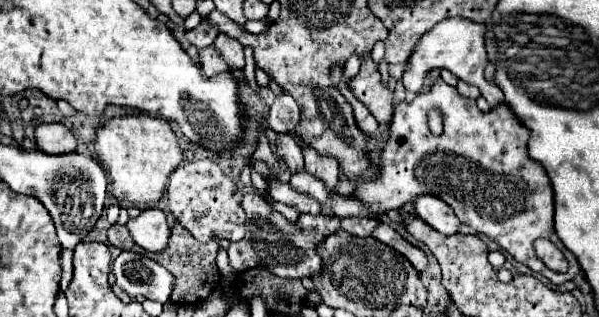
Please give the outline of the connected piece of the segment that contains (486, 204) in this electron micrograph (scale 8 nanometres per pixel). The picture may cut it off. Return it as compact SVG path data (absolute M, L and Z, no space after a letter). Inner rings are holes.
M437 77L431 91L417 95L411 103L401 101L395 105L389 141L387 141L383 155L381 155L381 165L383 165L381 175L377 177L377 181L369 181L369 183L359 185L353 195L371 207L371 211L373 211L371 217L377 217L389 209L399 209L399 207L403 207L403 203L415 201L419 195L435 195L435 197L443 199L449 207L453 207L453 211L457 213L461 223L473 227L481 235L491 237L509 255L513 255L519 263L527 265L533 271L543 273L547 279L561 285L565 281L571 281L581 271L581 267L579 267L577 257L561 243L561 239L555 233L555 227L553 227L555 193L553 193L551 179L549 179L547 171L541 167L541 163L531 159L527 153L529 137L531 137L531 131L517 119L517 115L513 113L513 109L507 103L499 103L497 107L493 107L491 111L485 113L477 107L475 99L463 97L457 91L457 87L451 87L441 77ZM431 109L439 109L439 113L443 117L443 133L441 135L433 135L429 131L427 121L429 121ZM539 237L549 239L557 249L563 251L563 255L569 261L567 273L551 271L535 255L533 243Z

